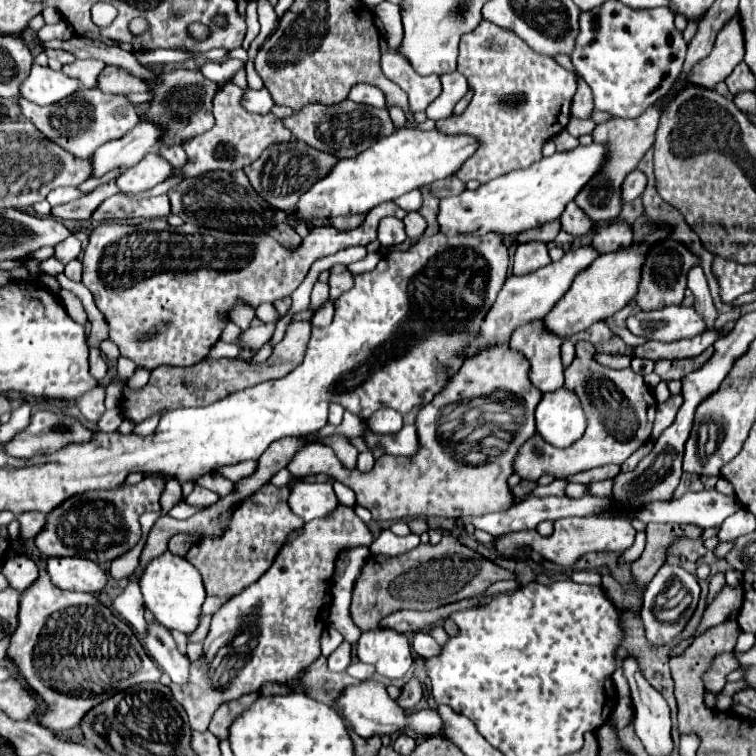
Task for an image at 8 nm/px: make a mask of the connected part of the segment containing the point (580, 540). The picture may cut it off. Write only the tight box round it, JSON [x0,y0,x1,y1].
[496,517,636,567]

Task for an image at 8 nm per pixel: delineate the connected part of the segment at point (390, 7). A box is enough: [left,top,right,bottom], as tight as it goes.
[376,3,402,49]

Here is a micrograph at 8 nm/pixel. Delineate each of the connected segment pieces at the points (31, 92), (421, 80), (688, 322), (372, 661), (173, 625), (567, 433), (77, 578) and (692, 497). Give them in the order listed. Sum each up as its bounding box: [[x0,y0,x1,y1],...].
[[20,63,78,105],[380,51,442,113],[626,307,704,341],[356,629,412,679],[140,551,206,635],[536,387,586,447],[46,557,108,593],[634,489,742,529]]

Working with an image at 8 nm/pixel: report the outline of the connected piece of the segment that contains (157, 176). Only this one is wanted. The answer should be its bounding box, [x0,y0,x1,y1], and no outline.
[116,153,172,193]

